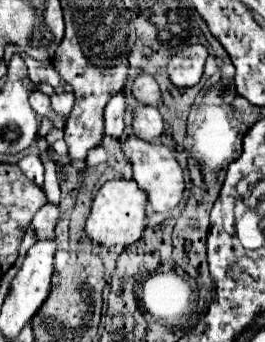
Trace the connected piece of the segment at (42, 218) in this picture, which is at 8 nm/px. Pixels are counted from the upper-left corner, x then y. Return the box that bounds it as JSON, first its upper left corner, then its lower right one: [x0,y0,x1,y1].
[32,203,60,241]

